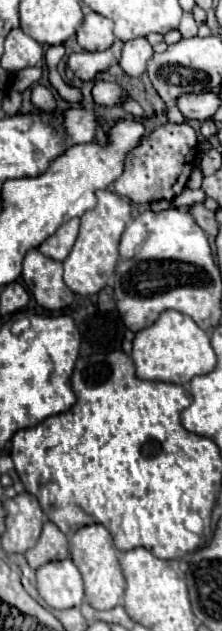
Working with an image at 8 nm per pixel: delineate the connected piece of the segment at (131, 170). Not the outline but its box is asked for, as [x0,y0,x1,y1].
[108,113,198,205]

